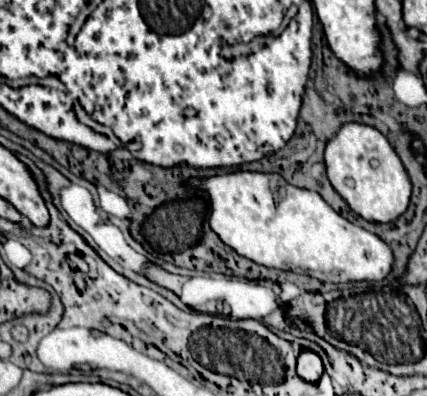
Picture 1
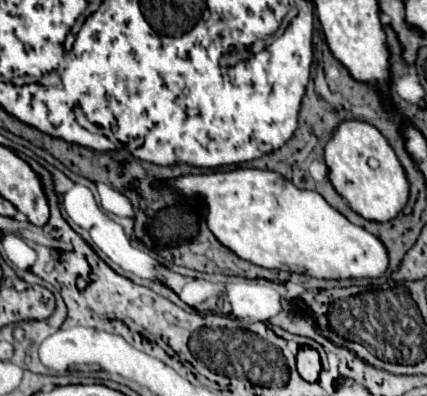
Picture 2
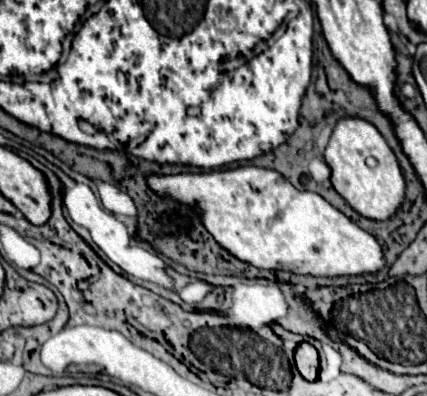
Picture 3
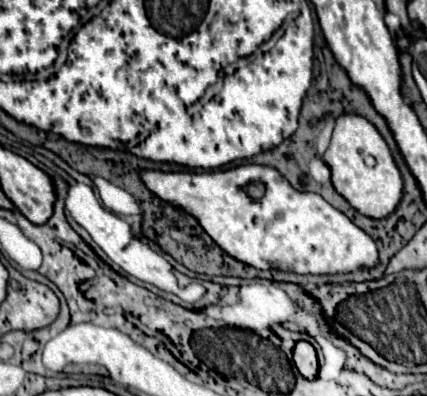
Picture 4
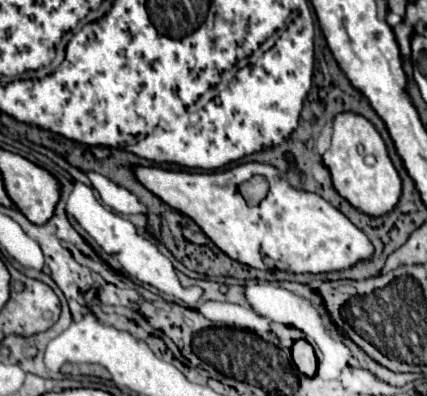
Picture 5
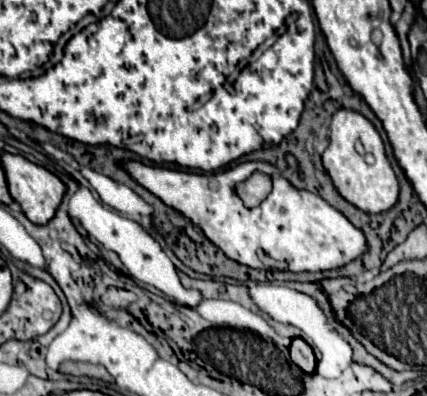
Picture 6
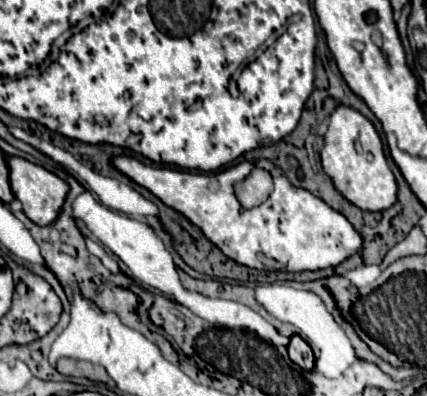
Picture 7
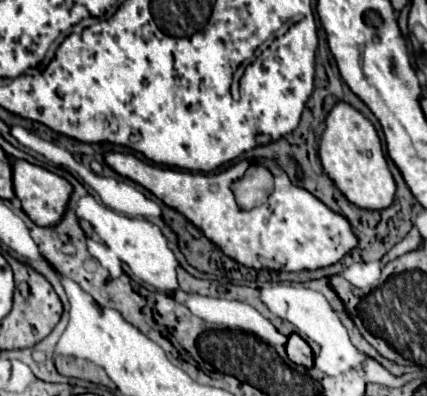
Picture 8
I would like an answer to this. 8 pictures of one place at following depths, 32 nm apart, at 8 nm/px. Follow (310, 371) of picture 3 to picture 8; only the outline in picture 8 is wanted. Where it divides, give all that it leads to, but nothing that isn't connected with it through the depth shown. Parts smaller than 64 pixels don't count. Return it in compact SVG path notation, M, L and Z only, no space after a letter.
M292 334L288 344L286 344L286 352L288 352L288 358L298 364L298 366L304 366L304 368L312 368L314 366L314 354L312 354L312 348L298 336L298 334Z

